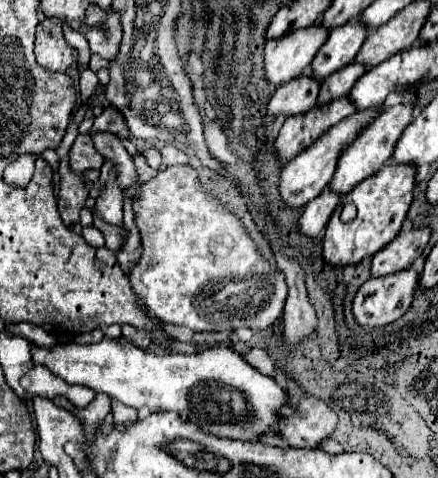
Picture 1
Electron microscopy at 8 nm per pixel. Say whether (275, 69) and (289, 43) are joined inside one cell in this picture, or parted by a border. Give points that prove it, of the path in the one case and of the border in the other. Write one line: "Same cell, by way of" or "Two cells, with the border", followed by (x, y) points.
Same cell, by way of (279, 56)

